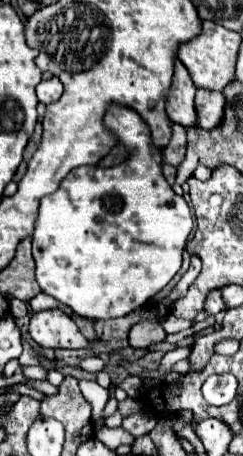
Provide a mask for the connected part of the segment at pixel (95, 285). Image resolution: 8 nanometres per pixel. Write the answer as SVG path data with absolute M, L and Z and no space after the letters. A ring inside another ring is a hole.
M113 106L105 114L105 126L117 134L121 144L131 148L131 160L113 168L80 166L69 172L61 188L41 200L33 238L33 258L41 290L89 320L127 316L161 292L179 272L183 250L193 228L187 202L173 192L161 174L163 154L151 146L145 122L137 118L133 110Z

